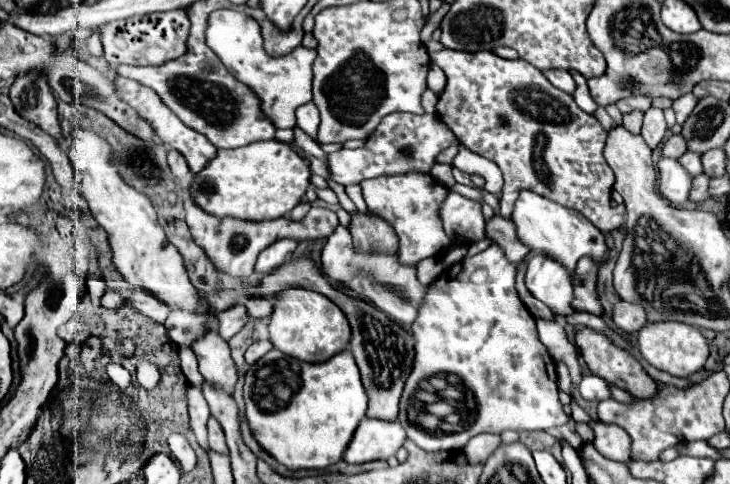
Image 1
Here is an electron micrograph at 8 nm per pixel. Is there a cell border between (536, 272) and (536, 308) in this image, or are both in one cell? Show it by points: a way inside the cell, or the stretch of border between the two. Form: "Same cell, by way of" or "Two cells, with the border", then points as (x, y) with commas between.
Two cells, with the border (524, 266), (526, 271), (524, 283), (528, 291), (537, 300), (546, 304), (556, 314), (558, 319)

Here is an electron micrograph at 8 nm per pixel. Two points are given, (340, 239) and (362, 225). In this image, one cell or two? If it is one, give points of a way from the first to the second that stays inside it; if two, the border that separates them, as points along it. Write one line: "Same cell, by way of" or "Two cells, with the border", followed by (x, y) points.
Two cells, with the border (348, 228), (352, 236), (355, 252), (369, 254), (381, 253), (384, 255), (398, 257)

